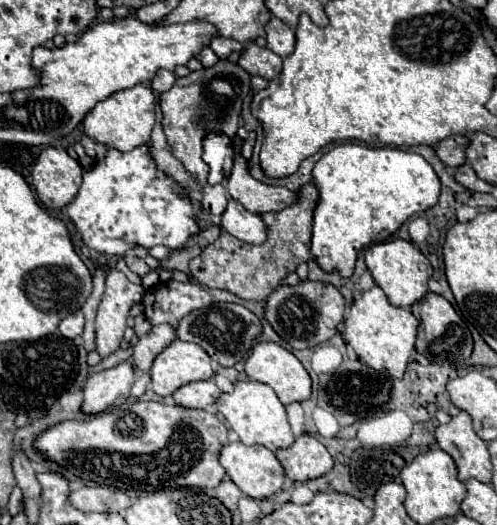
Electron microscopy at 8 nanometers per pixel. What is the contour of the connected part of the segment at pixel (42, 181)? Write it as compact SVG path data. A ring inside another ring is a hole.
M46 147L40 153L32 169L32 185L38 199L48 209L62 209L68 205L76 197L80 183L82 167L64 149Z

